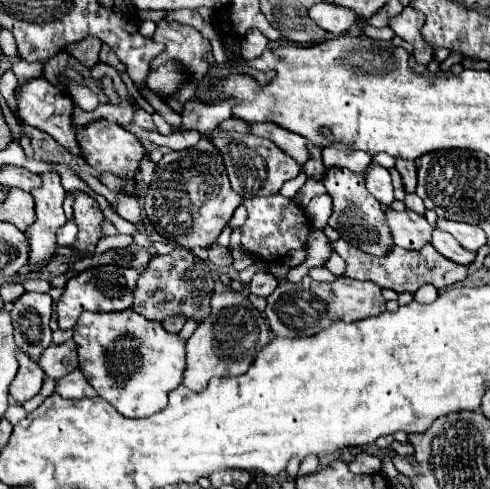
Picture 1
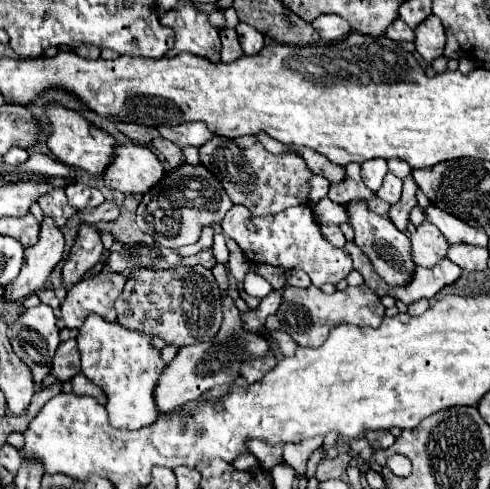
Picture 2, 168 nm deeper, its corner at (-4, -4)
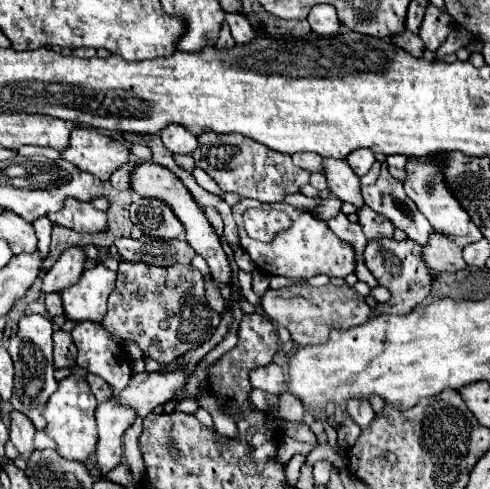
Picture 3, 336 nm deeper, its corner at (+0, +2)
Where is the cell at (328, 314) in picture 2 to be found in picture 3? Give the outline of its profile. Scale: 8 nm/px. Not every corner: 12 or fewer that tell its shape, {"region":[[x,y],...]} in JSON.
{"region":[[352,286],[268,288],[262,308],[298,348],[372,312]]}

